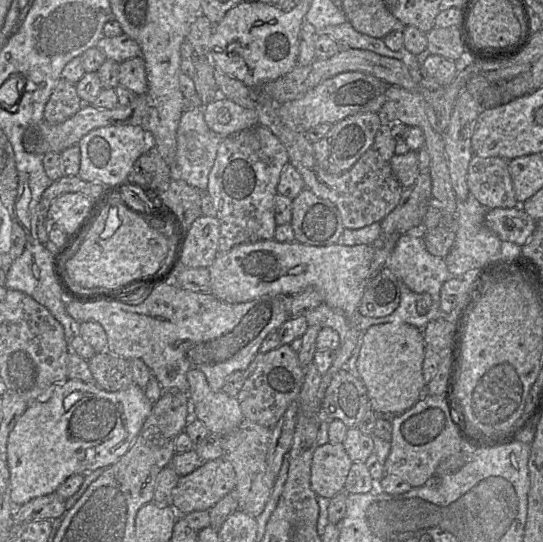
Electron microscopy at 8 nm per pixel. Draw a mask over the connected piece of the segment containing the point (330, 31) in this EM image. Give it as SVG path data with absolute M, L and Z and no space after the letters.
M349 21L336 26L328 26L322 31L322 34L331 37L340 49L368 50L381 56L403 61L402 51L392 51L385 45L383 39L357 32Z

